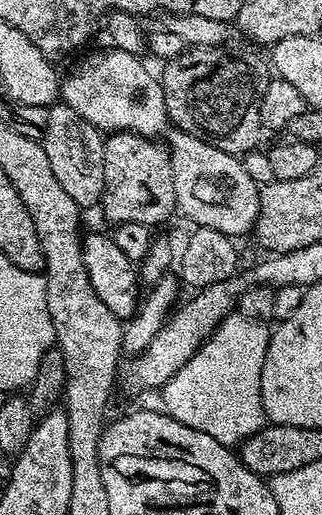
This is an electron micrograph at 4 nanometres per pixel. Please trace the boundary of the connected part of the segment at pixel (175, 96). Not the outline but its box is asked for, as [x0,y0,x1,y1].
[159,43,271,158]

